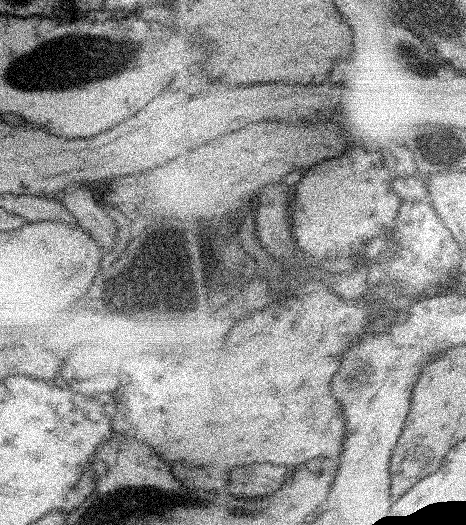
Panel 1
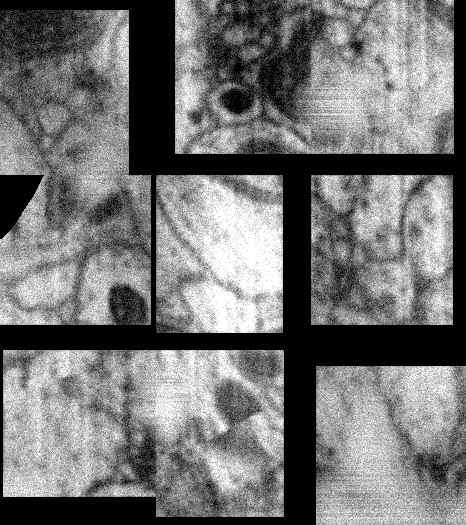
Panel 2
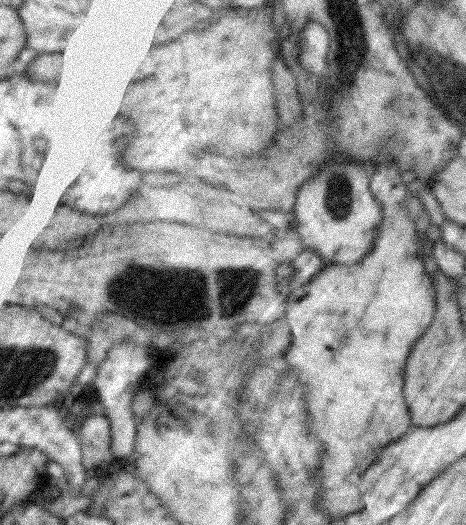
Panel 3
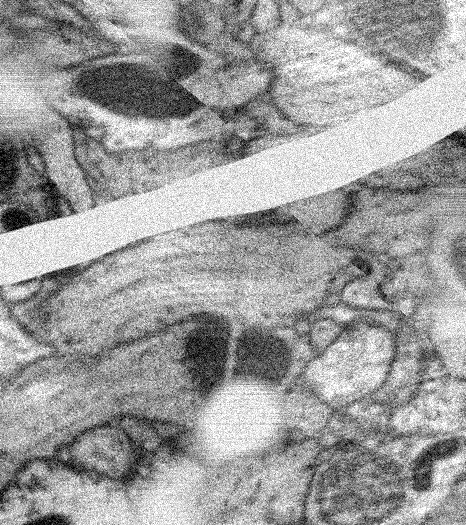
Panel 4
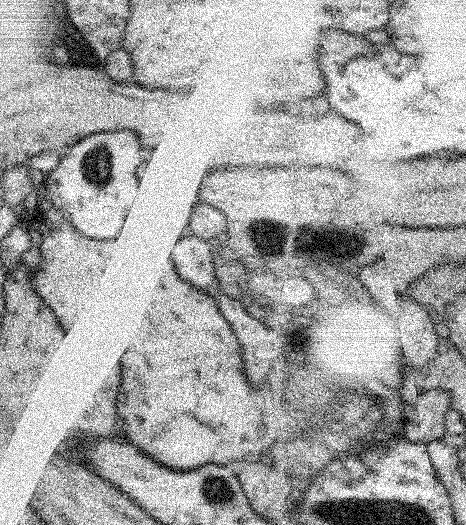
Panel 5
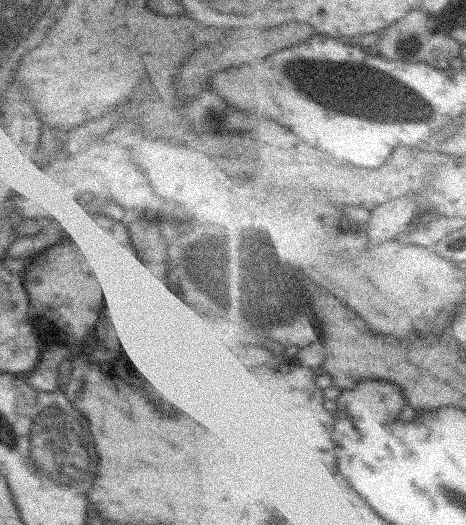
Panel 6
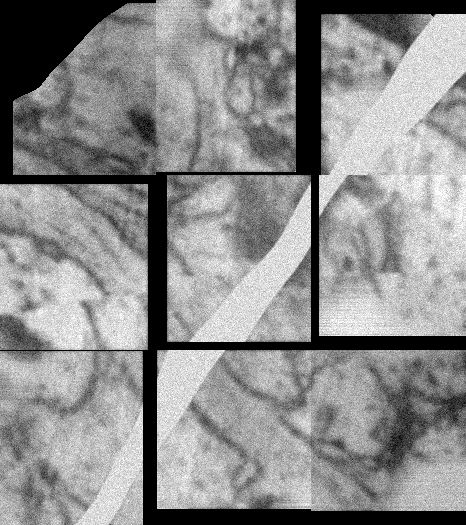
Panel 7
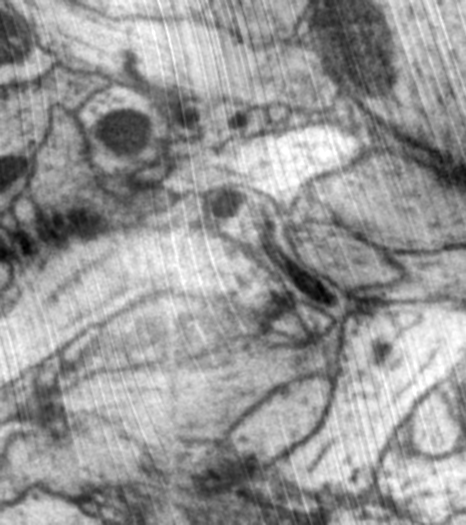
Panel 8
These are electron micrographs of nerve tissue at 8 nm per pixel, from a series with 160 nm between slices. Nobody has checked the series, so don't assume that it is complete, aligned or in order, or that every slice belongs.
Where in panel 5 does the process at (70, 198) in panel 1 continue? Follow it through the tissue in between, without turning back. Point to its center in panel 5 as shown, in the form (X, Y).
(408, 324)

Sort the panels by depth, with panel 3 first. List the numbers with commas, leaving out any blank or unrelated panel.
3, 5, 7, 1, 6, 4, 2, 8

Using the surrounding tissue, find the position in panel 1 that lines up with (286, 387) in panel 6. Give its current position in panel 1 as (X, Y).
(157, 382)

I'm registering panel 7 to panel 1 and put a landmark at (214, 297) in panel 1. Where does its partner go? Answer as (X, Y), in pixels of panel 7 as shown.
(354, 249)

